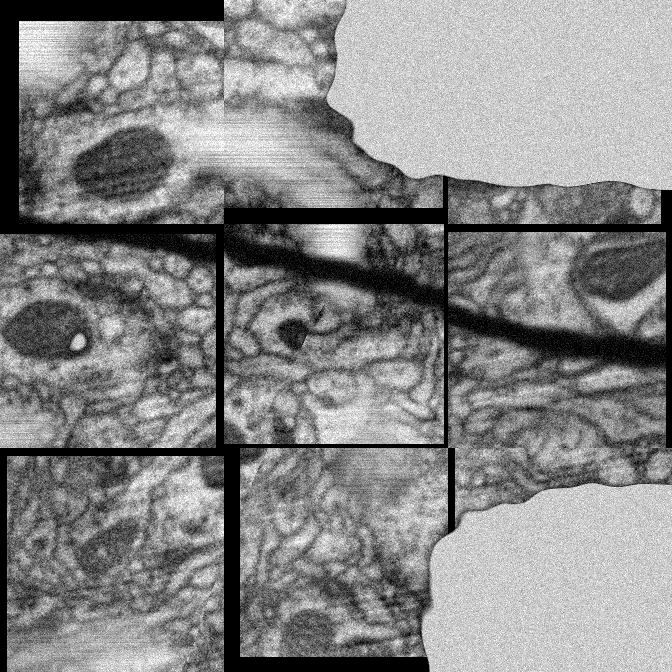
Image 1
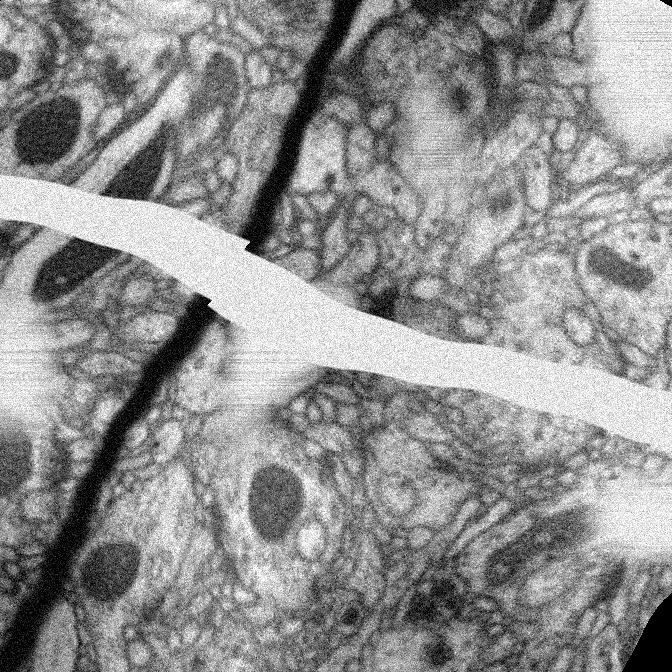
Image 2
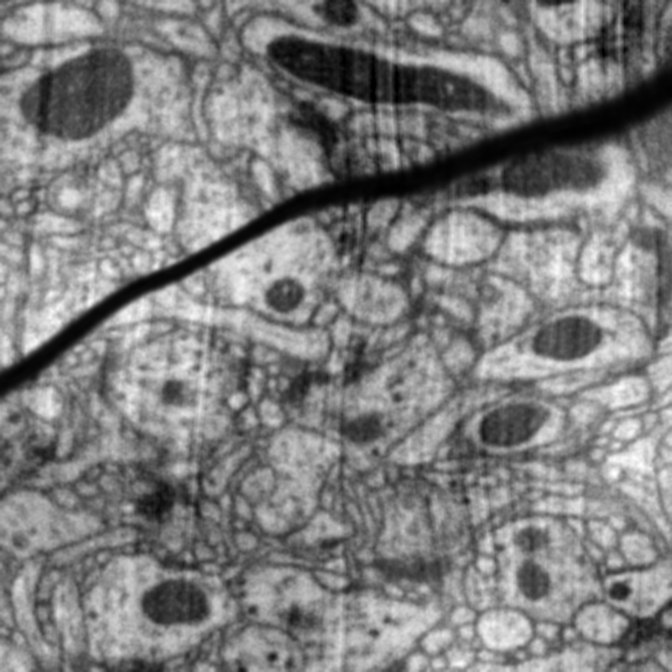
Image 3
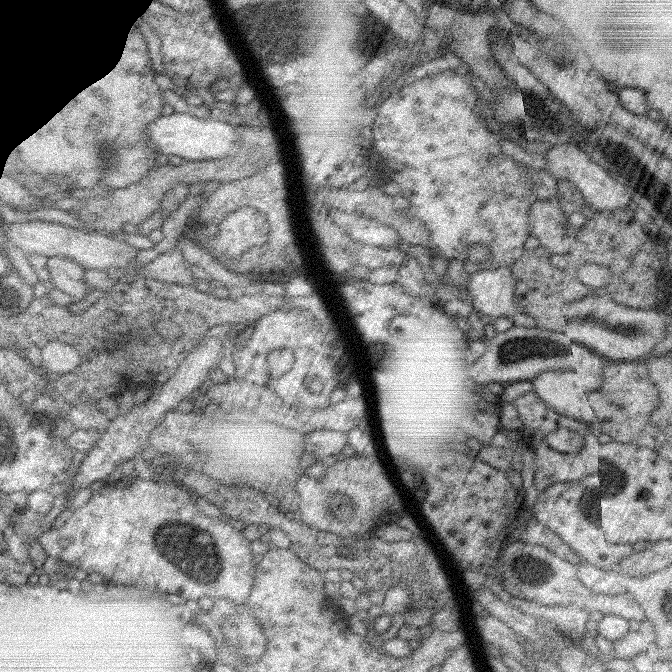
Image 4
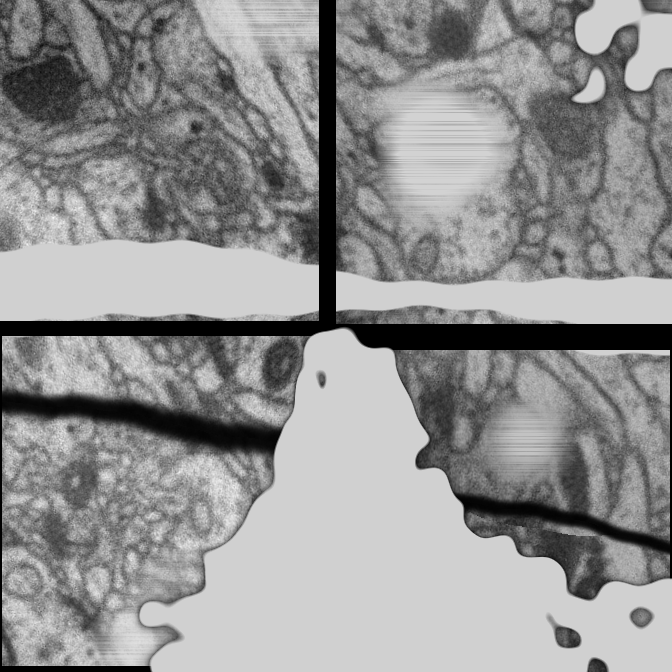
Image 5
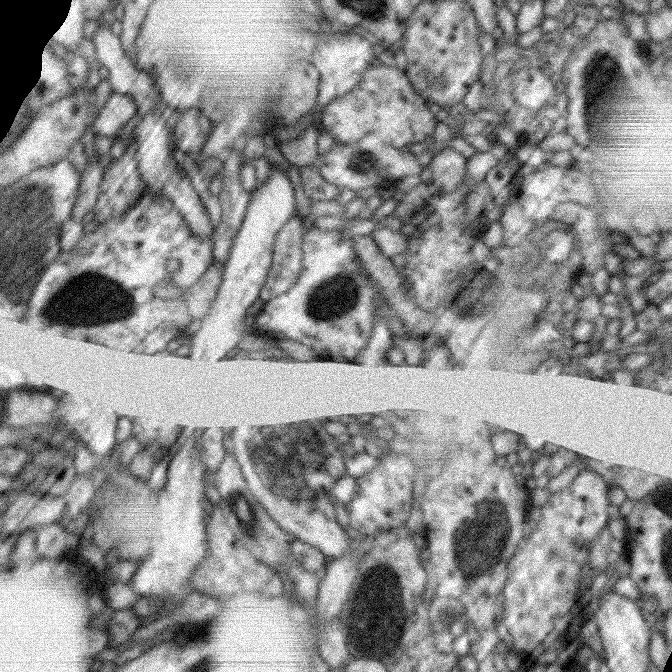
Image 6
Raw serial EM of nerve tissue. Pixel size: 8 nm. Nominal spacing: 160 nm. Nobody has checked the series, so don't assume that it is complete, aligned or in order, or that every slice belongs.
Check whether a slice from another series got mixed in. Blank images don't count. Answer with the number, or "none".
none

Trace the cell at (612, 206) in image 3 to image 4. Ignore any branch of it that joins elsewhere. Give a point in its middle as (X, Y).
(618, 334)

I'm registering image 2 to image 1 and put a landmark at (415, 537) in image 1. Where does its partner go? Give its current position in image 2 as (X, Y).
(504, 444)

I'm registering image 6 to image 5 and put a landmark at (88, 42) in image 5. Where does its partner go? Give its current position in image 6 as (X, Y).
(319, 637)

